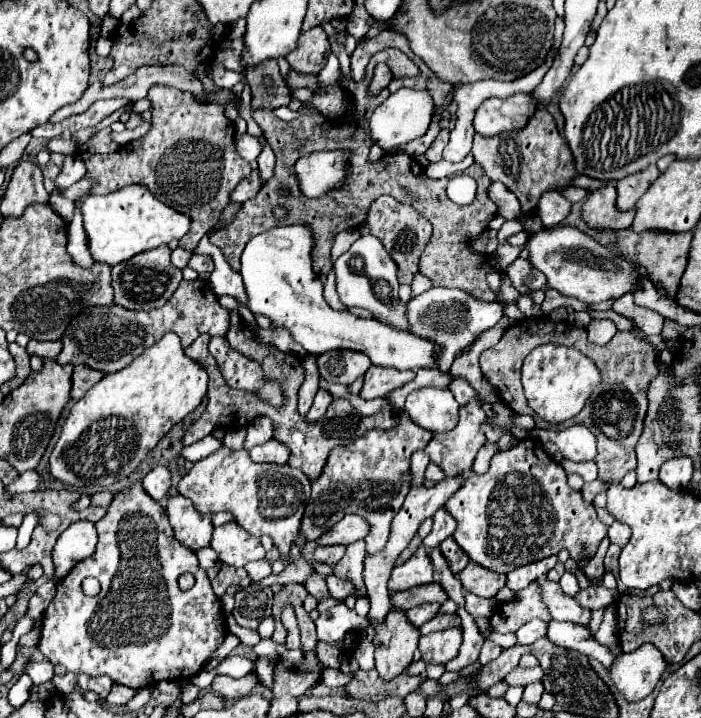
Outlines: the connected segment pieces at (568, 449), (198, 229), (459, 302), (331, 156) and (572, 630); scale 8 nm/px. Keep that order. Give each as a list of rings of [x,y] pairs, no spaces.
[[[572,425],[560,431],[544,431],[532,429],[532,437],[540,439],[540,443],[554,441],[562,455],[570,461],[592,461],[596,457],[596,437],[584,425]]]
[[[152,85],[150,87],[150,91],[148,91],[148,97],[146,97],[148,101],[150,101],[150,111],[152,111],[152,129],[144,135],[144,137],[140,137],[140,139],[136,139],[136,141],[132,141],[132,143],[128,143],[128,145],[124,145],[124,147],[120,147],[116,153],[110,153],[110,155],[90,155],[90,159],[88,161],[84,161],[86,163],[86,169],[88,169],[88,173],[86,173],[86,177],[96,177],[96,181],[100,181],[100,185],[96,185],[96,189],[92,189],[92,193],[100,193],[100,195],[106,195],[106,193],[114,193],[114,191],[118,191],[118,189],[124,189],[124,187],[128,187],[128,185],[144,185],[144,187],[148,187],[148,191],[154,195],[154,197],[158,197],[162,203],[166,203],[166,205],[170,205],[172,209],[176,209],[178,213],[184,213],[184,215],[188,215],[190,217],[190,231],[182,237],[182,241],[180,241],[180,247],[182,249],[188,249],[188,251],[192,251],[196,245],[198,245],[198,241],[216,225],[216,221],[218,221],[218,217],[220,217],[220,213],[222,213],[222,209],[230,203],[230,191],[244,179],[244,177],[248,177],[248,173],[252,171],[250,169],[250,163],[248,161],[244,161],[238,153],[236,153],[236,147],[234,147],[234,123],[232,121],[228,121],[226,117],[212,117],[210,113],[200,113],[200,111],[196,111],[196,109],[170,109],[170,111],[166,111],[166,115],[164,117],[158,117],[158,107],[222,107],[222,105],[200,105],[200,103],[196,103],[194,101],[194,97],[188,93],[188,91],[180,91],[180,89],[174,89],[174,87],[166,87],[166,85]]]
[[[428,289],[426,293],[412,297],[408,301],[408,321],[410,331],[436,341],[444,349],[444,357],[440,359],[440,371],[450,373],[454,353],[460,349],[466,349],[482,331],[494,327],[502,319],[502,305],[492,301],[476,301],[472,295],[460,291],[460,289]]]
[[[322,151],[296,163],[300,189],[306,197],[320,197],[324,191],[338,189],[344,183],[350,153]]]
[[[550,621],[548,639],[558,647],[580,651],[588,657],[596,657],[604,667],[612,667],[612,663],[614,663],[612,653],[608,653],[608,649],[604,645],[600,645],[588,633],[588,629],[582,625],[568,625],[568,623],[560,623],[560,621]]]

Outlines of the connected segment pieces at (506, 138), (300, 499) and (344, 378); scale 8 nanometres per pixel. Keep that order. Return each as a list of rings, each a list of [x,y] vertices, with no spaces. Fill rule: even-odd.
[[[538,109],[522,131],[506,131],[496,137],[474,135],[472,155],[474,161],[484,167],[490,181],[504,183],[518,197],[524,217],[536,215],[542,193],[562,191],[572,185],[572,179],[578,175],[574,169],[572,151],[566,139],[558,133],[554,117],[546,109]]]
[[[220,447],[212,455],[194,463],[178,481],[176,489],[204,515],[230,511],[236,523],[248,533],[256,537],[272,537],[280,555],[286,557],[300,537],[300,523],[310,497],[310,479],[290,465],[256,465],[250,461],[248,451],[230,451],[228,447]]]
[[[348,349],[326,351],[318,357],[318,373],[328,383],[354,383],[372,363],[362,353],[352,353]]]

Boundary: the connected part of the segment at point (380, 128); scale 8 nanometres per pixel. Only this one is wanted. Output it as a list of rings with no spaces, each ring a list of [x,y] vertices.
[[[402,87],[396,93],[392,93],[380,107],[376,107],[372,119],[370,119],[370,133],[372,141],[380,145],[382,149],[396,149],[398,145],[404,145],[416,137],[422,137],[428,131],[432,113],[434,113],[434,99],[424,89],[408,89]]]

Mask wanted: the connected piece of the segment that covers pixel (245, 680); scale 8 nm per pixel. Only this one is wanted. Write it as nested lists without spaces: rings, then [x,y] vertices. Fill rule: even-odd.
[[[254,672],[239,679],[231,678],[228,675],[216,675],[210,691],[214,691],[216,695],[230,701],[230,699],[240,699],[250,694],[258,684],[260,684],[260,681],[258,681]]]

